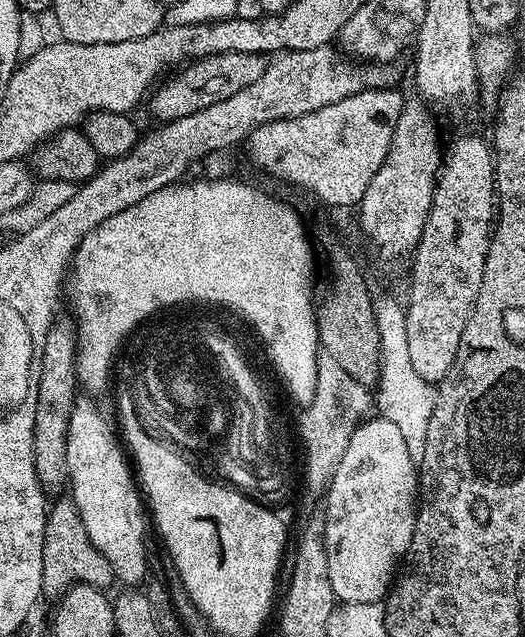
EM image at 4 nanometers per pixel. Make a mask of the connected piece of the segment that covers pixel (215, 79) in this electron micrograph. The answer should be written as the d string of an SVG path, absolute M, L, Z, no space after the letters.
M225 52L187 63L181 71L174 74L179 74L179 76L171 75L163 79L151 91L148 97L150 112L158 122L196 114L196 110L204 110L204 106L212 106L212 102L224 102L224 98L232 98L232 94L244 90L244 86L252 86L252 82L256 82L256 78L264 74L267 63L265 55L244 54L243 52Z

